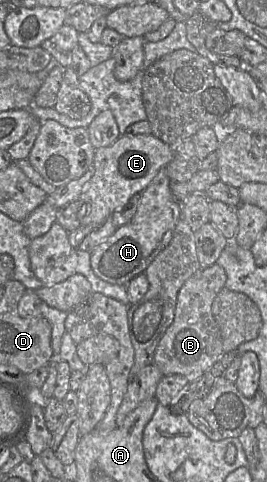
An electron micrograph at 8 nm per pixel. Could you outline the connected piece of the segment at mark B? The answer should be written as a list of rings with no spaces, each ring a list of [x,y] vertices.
[[[217,263],[205,269],[198,270],[180,288],[174,311],[172,324],[167,328],[158,342],[154,352],[154,364],[164,375],[178,374],[184,376],[189,383],[204,375],[224,353],[219,328],[212,314],[212,303],[218,292],[225,287],[226,272]]]

